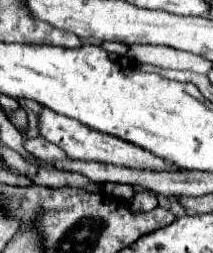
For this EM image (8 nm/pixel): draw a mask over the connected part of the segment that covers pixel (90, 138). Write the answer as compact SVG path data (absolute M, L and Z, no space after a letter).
M41 108L41 114L39 114L39 132L45 140L57 144L69 158L77 158L77 160L95 160L95 162L103 162L103 164L115 164L115 166L127 166L127 168L147 168L147 170L175 170L173 164L153 156L151 152L135 146L135 144L129 144L125 140L117 140L109 134L101 134L101 132L95 132L91 130L89 126L77 122L77 120L71 120L67 116L61 116L49 108Z

